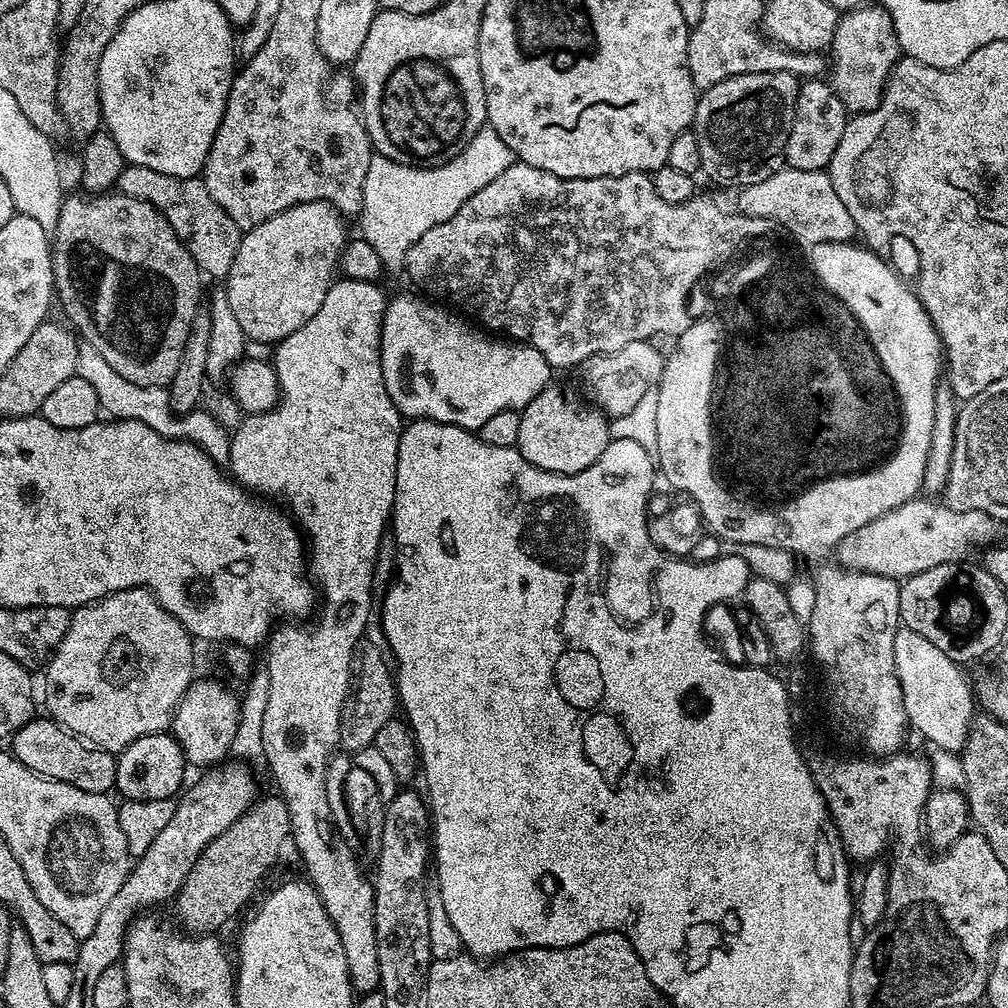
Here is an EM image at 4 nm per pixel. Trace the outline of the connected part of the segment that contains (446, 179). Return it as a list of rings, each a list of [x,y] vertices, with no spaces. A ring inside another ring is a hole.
[[[487,126],[480,128],[478,134],[474,134],[474,138],[470,138],[455,156],[435,166],[399,164],[385,156],[373,155],[362,190],[364,205],[358,217],[359,235],[374,246],[378,258],[382,258],[385,273],[403,273],[404,259],[410,246],[414,246],[426,230],[434,230],[434,226],[454,218],[454,214],[462,210],[462,202],[466,202],[466,198],[494,182],[494,178],[498,178],[498,174],[502,174],[502,170],[513,162],[510,146],[506,146],[496,131]]]

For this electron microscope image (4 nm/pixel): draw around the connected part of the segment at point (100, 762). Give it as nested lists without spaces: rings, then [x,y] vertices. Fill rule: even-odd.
[[[51,718],[40,719],[26,722],[26,726],[10,737],[10,751],[23,768],[51,780],[78,786],[78,790],[90,794],[108,794],[115,789],[116,756],[113,753],[102,750],[94,742],[74,734]]]

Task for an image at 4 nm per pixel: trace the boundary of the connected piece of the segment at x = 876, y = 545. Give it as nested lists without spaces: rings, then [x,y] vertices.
[[[917,498],[906,501],[902,506],[866,522],[858,530],[846,534],[842,542],[837,544],[834,553],[839,567],[850,572],[865,572],[875,576],[889,576],[891,580],[900,582],[914,574],[922,574],[922,570],[930,570],[930,566],[942,566],[943,564],[954,564],[965,559],[967,552],[975,548],[983,549],[992,546],[1001,539],[1001,521],[994,519],[990,514],[978,510],[950,510],[947,504],[937,502],[935,499]]]

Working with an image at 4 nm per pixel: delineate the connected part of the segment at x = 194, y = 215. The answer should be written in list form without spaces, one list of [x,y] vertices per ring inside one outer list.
[[[125,163],[122,174],[116,179],[115,191],[123,196],[145,200],[154,205],[170,222],[174,234],[190,250],[194,262],[200,267],[205,277],[227,277],[230,266],[234,266],[234,254],[238,254],[242,229],[210,198],[210,190],[206,190],[203,179],[191,176],[178,178],[170,174],[158,174],[158,170],[150,170],[150,166],[138,166]]]

